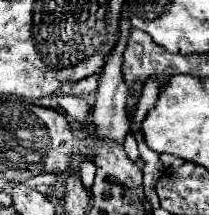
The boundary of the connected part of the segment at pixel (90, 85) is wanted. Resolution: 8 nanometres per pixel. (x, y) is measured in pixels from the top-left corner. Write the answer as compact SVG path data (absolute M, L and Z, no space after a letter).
M91 75L91 77L77 81L77 83L63 83L57 89L57 95L89 95L89 93L95 93L97 79L99 79L99 75Z

